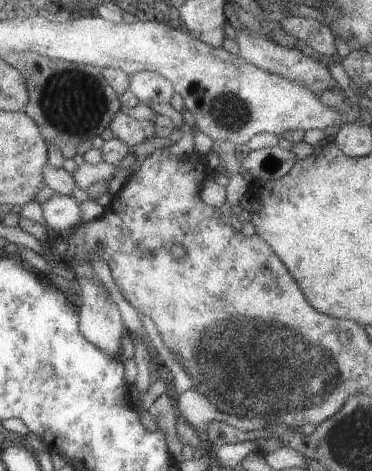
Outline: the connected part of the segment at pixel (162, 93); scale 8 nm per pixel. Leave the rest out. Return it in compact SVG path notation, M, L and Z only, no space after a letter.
M138 71L130 76L129 90L140 103L146 105L169 102L173 93L170 82L152 71Z

